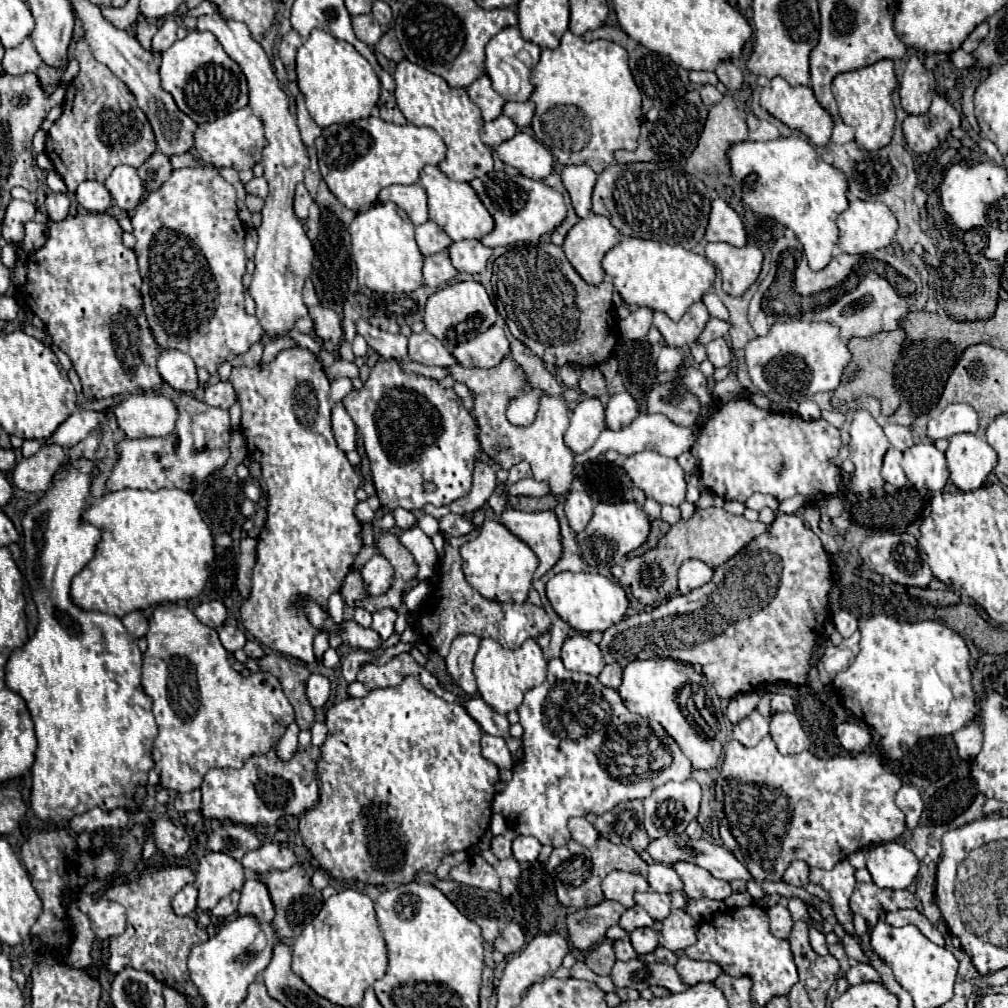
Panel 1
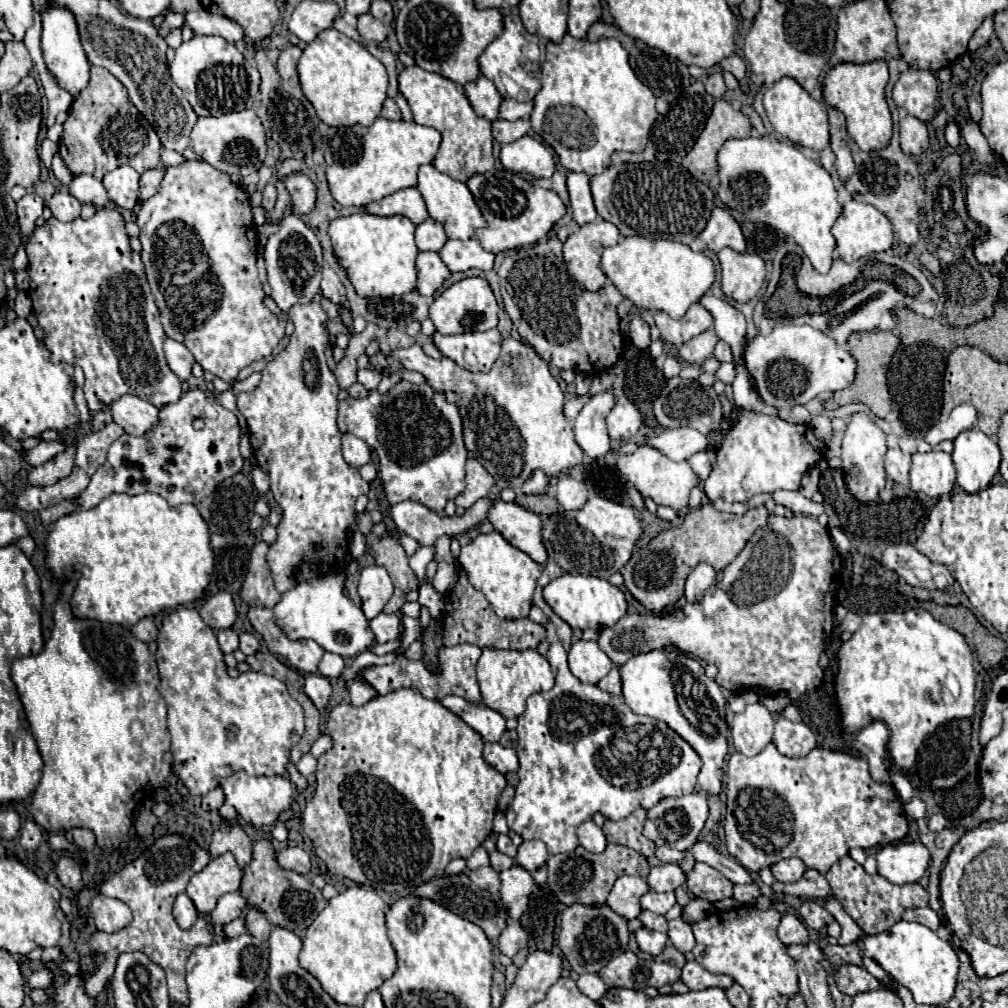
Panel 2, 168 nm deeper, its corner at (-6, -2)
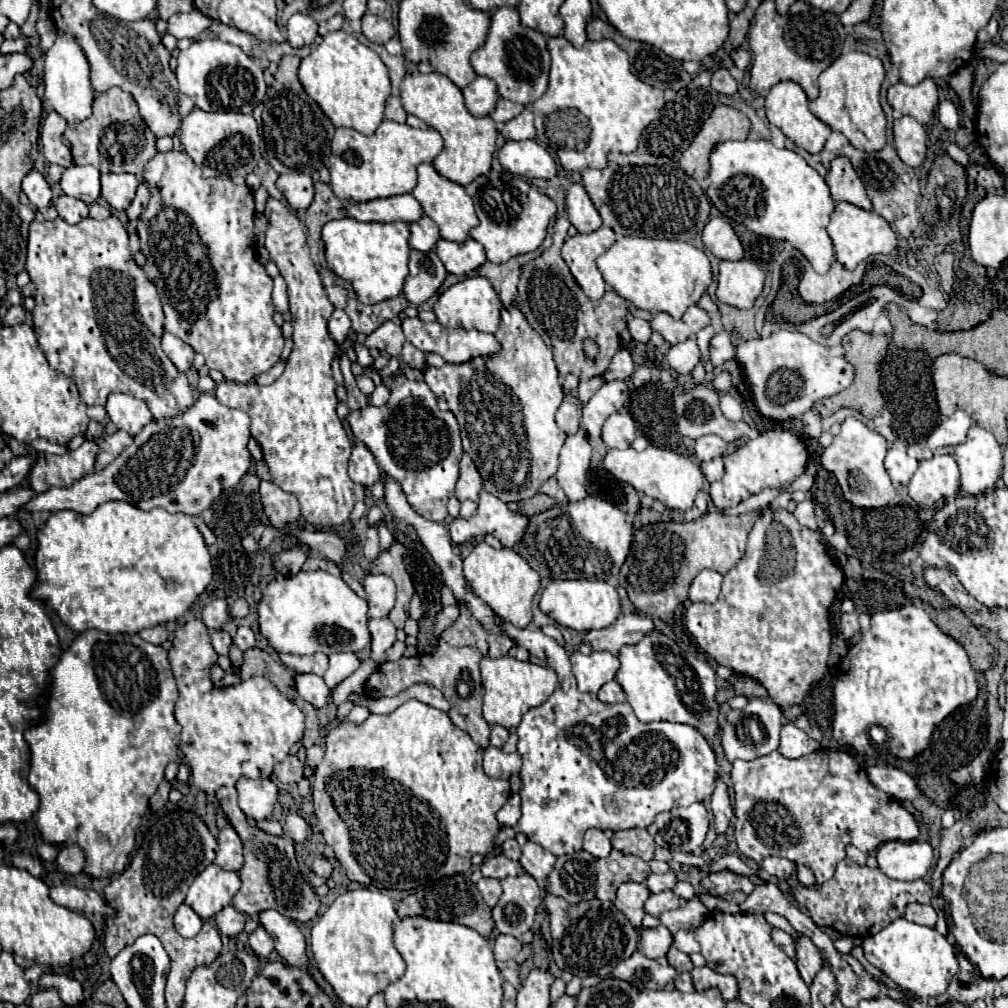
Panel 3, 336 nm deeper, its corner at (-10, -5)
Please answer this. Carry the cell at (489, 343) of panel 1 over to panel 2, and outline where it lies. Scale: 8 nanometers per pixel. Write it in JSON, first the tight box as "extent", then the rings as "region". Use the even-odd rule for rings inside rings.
{"extent":[432,328,502,372],"region":[[[496,328],[468,334],[434,332],[432,342],[442,356],[454,360],[458,366],[470,372],[488,372],[500,354],[502,334]]]}

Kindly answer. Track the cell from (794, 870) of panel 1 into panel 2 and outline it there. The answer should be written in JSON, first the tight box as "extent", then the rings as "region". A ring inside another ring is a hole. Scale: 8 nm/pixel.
{"extent":[770,858,806,884],"region":[[[786,858],[786,860],[772,864],[770,870],[772,870],[772,874],[778,882],[792,884],[792,882],[798,882],[804,876],[806,866],[804,866],[804,862],[800,862],[800,858]]]}

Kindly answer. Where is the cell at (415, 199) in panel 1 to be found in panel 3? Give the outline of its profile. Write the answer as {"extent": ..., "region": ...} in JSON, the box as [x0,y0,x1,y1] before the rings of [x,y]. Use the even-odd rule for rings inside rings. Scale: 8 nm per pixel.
{"extent":[348,193,424,223],"region":[[[410,193],[394,195],[394,197],[386,197],[386,199],[372,199],[366,203],[350,203],[348,213],[356,221],[368,221],[368,223],[370,221],[412,223],[424,215],[422,205]]]}

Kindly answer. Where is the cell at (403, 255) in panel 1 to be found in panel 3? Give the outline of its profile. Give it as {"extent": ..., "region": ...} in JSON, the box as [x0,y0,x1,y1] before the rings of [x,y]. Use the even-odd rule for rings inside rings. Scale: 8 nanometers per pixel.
{"extent":[322,217,412,303],"region":[[[344,217],[338,221],[330,221],[322,229],[322,239],[326,245],[326,263],[328,267],[342,277],[344,281],[350,281],[358,301],[360,303],[380,303],[388,297],[402,295],[404,289],[404,277],[408,277],[408,257],[412,247],[408,245],[408,223],[362,223],[352,217]]]}

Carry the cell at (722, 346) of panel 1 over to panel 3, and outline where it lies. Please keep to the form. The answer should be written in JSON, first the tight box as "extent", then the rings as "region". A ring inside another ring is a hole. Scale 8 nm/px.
{"extent":[710,331,734,365],"region":[[[722,331],[722,333],[716,333],[710,341],[710,361],[712,365],[724,365],[726,361],[734,359],[734,347],[730,343],[730,333],[728,331]]]}

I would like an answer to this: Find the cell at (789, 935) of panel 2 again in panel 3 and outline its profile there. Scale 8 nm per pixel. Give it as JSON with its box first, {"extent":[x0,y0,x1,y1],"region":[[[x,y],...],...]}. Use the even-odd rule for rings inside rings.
{"extent":[796,935,822,985],"region":[[[800,935],[796,939],[796,965],[798,971],[802,975],[802,979],[810,985],[814,975],[822,969],[822,959],[820,959],[820,951],[816,949],[816,945],[810,941],[808,935]]]}

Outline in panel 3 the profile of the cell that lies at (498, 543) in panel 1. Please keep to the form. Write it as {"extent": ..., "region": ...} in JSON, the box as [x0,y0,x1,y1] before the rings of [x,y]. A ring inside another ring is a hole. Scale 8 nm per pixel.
{"extent":[464,541,540,627],"region":[[[480,541],[468,557],[464,557],[464,577],[470,581],[474,593],[488,603],[488,607],[514,627],[526,627],[532,621],[532,599],[540,589],[540,575],[514,549],[494,549]]]}

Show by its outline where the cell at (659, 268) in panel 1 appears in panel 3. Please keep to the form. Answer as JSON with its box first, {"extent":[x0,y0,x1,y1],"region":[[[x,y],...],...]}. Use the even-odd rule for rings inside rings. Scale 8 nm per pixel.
{"extent":[598,237,712,319],"region":[[[620,237],[604,255],[598,257],[598,269],[614,291],[644,311],[664,311],[680,319],[690,305],[696,305],[712,283],[712,267],[704,251],[684,241]]]}

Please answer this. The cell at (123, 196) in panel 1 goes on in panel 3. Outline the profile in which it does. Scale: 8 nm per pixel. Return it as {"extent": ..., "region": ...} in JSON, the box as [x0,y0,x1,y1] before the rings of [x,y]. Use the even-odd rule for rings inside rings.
{"extent":[102,173,140,211],"region":[[[106,173],[102,175],[102,197],[108,201],[108,205],[116,211],[126,211],[132,203],[132,197],[136,193],[136,187],[140,185],[140,179],[130,173]]]}

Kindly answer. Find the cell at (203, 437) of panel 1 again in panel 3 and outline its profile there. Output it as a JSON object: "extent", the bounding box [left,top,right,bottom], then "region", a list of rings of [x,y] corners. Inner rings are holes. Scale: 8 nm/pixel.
{"extent":[26,393,252,515],"region":[[[202,393],[192,407],[188,407],[184,413],[174,417],[164,417],[148,423],[120,453],[108,467],[104,467],[100,473],[88,473],[80,481],[76,481],[72,487],[52,487],[38,497],[34,497],[26,509],[28,511],[76,511],[82,515],[92,513],[100,503],[106,501],[126,501],[132,503],[144,511],[150,511],[154,507],[164,507],[170,513],[188,513],[188,515],[200,515],[204,509],[212,505],[212,501],[222,493],[222,489],[234,487],[242,475],[248,473],[252,465],[252,455],[248,451],[248,439],[250,439],[250,417],[240,409],[224,407],[216,401],[214,395]]]}

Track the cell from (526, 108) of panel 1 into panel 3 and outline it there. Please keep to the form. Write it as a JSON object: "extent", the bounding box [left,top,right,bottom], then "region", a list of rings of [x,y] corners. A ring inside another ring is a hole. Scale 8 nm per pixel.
{"extent":[490,99,522,123],"region":[[[498,99],[498,103],[496,103],[496,109],[490,113],[490,117],[496,121],[496,123],[506,123],[506,121],[510,121],[512,117],[518,117],[520,113],[522,113],[522,105],[520,103],[512,103],[512,101],[508,101],[508,99]]]}

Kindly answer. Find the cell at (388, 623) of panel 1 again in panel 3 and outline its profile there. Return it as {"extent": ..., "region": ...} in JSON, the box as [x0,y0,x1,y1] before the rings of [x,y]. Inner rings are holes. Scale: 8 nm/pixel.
{"extent":[368,619,396,663],"region":[[[370,619],[368,629],[372,635],[372,653],[370,657],[376,663],[384,661],[386,649],[390,649],[396,643],[396,627],[390,619]]]}

